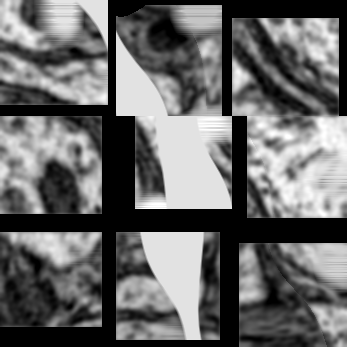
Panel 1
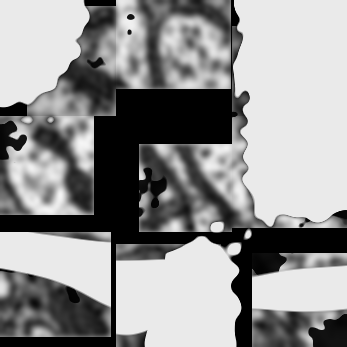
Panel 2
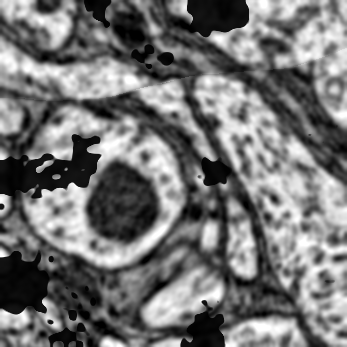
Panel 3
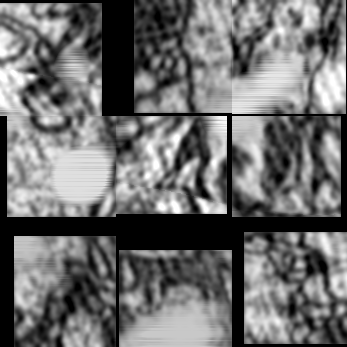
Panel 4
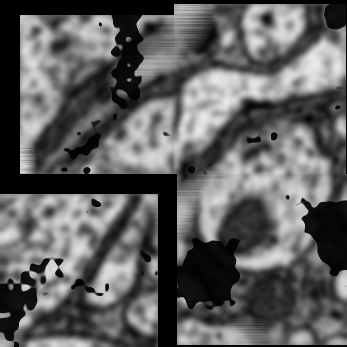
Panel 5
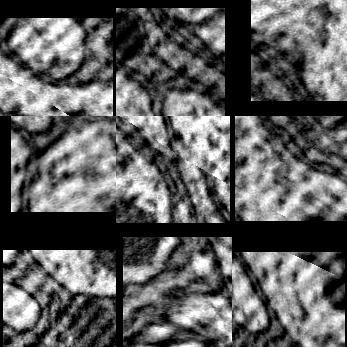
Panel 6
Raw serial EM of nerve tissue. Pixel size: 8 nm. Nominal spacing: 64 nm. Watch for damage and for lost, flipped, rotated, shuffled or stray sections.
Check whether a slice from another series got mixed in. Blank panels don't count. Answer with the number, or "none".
4

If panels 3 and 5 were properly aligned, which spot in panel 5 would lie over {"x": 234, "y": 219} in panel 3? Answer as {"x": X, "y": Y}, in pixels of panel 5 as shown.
{"x": 135, "y": 247}

